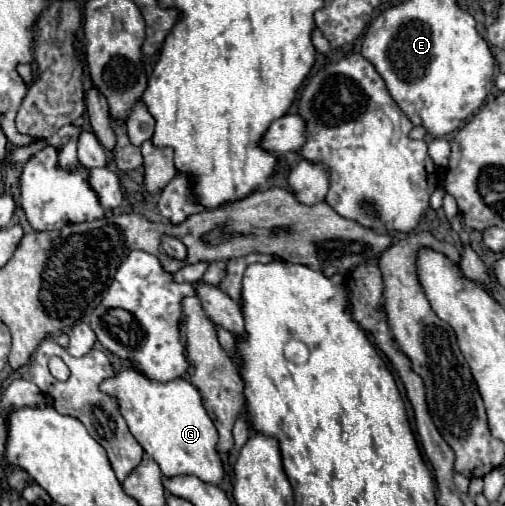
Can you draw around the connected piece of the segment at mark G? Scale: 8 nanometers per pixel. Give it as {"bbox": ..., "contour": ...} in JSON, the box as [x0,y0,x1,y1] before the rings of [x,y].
{"bbox":[99,365,223,485],"contour":[[[123,365],[121,371],[107,377],[99,389],[117,401],[131,435],[141,443],[145,453],[157,461],[165,477],[187,473],[213,485],[221,481],[223,465],[215,449],[217,429],[203,407],[199,389],[193,383],[177,377],[161,385],[161,381],[149,381],[149,377],[137,373],[133,365]]]}

